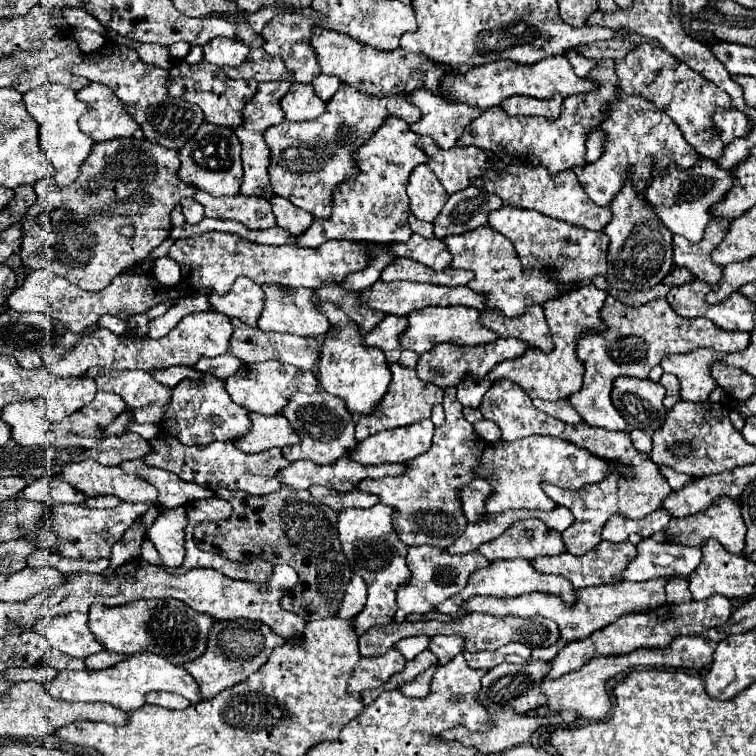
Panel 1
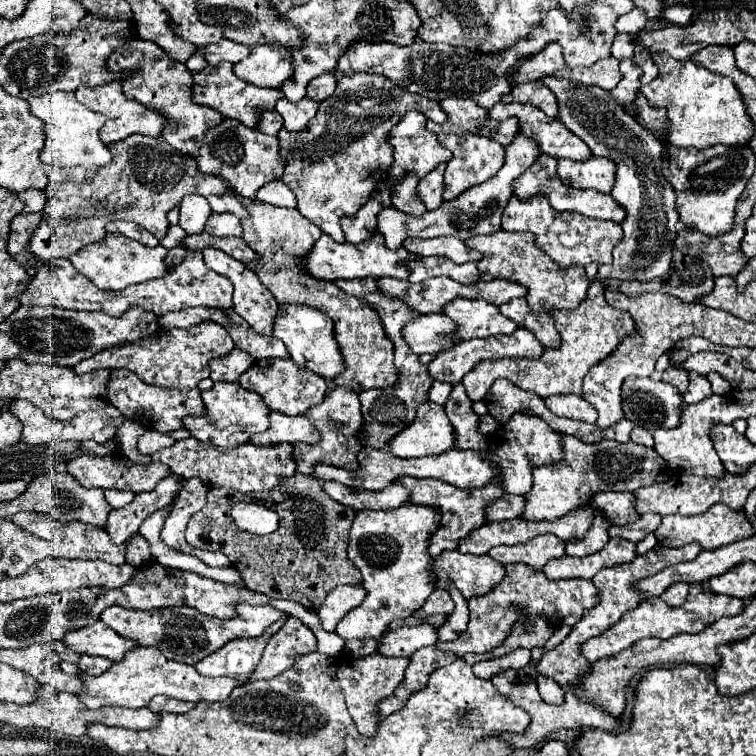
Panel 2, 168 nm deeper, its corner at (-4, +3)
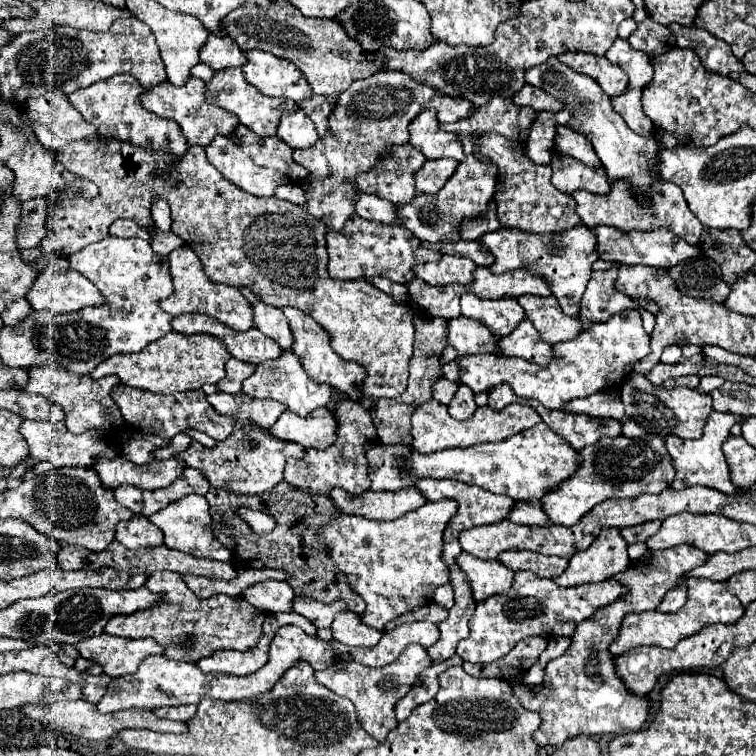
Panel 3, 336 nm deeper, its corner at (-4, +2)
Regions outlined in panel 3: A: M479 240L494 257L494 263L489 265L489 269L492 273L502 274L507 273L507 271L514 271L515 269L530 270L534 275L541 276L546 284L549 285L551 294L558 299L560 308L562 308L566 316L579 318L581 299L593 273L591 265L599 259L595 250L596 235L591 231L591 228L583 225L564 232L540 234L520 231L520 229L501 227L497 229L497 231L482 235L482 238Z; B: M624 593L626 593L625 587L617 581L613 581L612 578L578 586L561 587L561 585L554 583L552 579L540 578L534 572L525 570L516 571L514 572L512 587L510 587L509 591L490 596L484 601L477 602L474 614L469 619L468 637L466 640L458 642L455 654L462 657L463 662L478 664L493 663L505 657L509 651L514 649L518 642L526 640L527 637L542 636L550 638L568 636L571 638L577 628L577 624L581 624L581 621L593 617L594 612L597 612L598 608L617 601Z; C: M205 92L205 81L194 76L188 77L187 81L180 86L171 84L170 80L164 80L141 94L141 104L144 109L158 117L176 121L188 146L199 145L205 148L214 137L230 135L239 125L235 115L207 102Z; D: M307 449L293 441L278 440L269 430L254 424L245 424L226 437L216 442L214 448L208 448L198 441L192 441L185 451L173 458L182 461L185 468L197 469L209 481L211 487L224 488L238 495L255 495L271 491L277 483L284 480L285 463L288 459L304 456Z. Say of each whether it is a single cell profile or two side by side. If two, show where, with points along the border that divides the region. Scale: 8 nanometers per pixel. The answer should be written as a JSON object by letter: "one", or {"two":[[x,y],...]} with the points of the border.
{"A":"one","B":"one","C":"one","D":"one"}

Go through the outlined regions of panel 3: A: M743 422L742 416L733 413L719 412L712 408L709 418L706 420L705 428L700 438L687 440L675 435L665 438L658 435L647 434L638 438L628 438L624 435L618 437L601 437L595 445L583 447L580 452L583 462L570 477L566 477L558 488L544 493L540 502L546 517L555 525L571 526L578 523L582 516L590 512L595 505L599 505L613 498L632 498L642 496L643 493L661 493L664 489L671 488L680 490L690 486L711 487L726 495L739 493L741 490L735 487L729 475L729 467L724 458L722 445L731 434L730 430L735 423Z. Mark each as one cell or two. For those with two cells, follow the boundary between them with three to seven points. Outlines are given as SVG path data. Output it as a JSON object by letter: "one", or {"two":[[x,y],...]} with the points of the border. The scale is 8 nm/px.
{"A":{"two":[[664,438],[665,449],[674,469],[674,475],[670,483],[671,487]]}}

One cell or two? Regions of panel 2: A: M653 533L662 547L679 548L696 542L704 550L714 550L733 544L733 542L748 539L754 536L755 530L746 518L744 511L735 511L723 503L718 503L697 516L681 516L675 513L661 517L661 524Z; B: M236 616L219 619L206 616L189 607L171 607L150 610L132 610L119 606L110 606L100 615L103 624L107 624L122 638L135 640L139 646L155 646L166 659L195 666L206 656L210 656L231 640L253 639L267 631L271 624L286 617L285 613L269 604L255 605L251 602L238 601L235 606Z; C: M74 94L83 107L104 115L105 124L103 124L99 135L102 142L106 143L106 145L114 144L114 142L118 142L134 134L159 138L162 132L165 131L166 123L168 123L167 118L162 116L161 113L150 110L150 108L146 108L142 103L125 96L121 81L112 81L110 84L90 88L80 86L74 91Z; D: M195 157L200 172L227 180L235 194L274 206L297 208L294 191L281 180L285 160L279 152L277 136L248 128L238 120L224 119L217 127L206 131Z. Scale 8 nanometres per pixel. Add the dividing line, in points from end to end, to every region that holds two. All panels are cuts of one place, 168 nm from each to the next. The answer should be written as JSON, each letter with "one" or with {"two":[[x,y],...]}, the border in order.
{"A":"one","B":"one","C":"one","D":{"two":[[280,179],[271,179],[264,183],[257,190],[255,198]]}}

